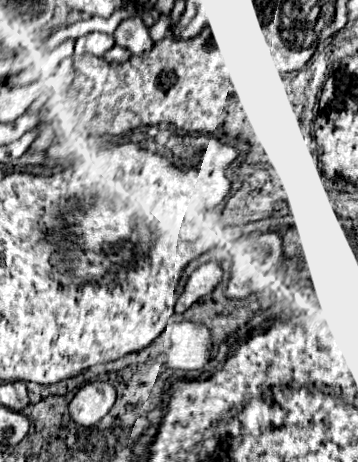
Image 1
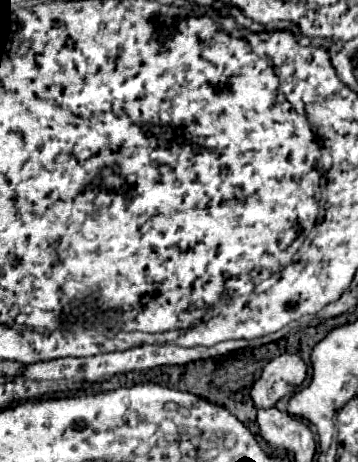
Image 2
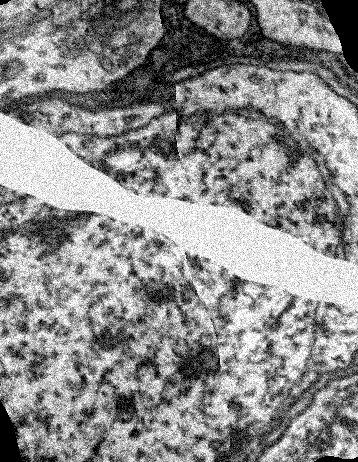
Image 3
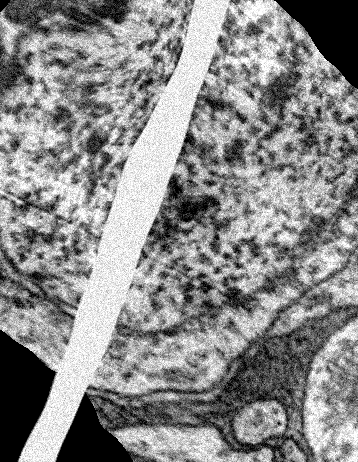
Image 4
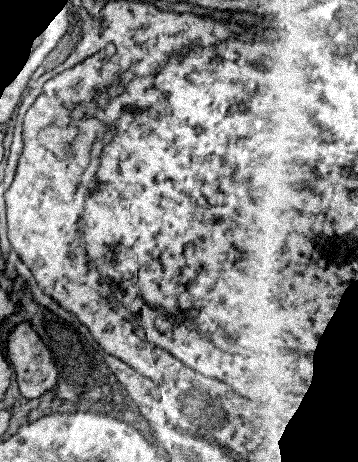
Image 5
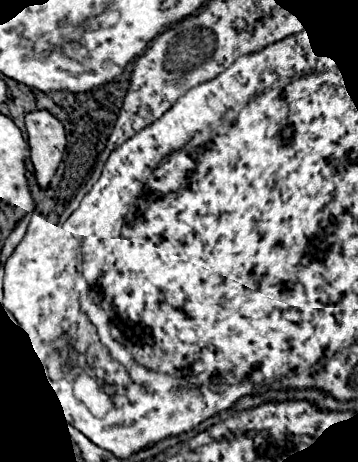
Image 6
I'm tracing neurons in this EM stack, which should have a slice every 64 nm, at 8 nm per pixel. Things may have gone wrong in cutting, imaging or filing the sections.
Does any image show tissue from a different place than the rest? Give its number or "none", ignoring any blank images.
1

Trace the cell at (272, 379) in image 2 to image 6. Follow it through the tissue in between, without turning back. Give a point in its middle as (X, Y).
(47, 135)

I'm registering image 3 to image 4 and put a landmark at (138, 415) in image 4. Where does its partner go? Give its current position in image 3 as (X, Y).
(309, 57)

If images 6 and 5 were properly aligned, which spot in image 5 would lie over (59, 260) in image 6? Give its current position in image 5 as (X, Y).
(66, 233)

